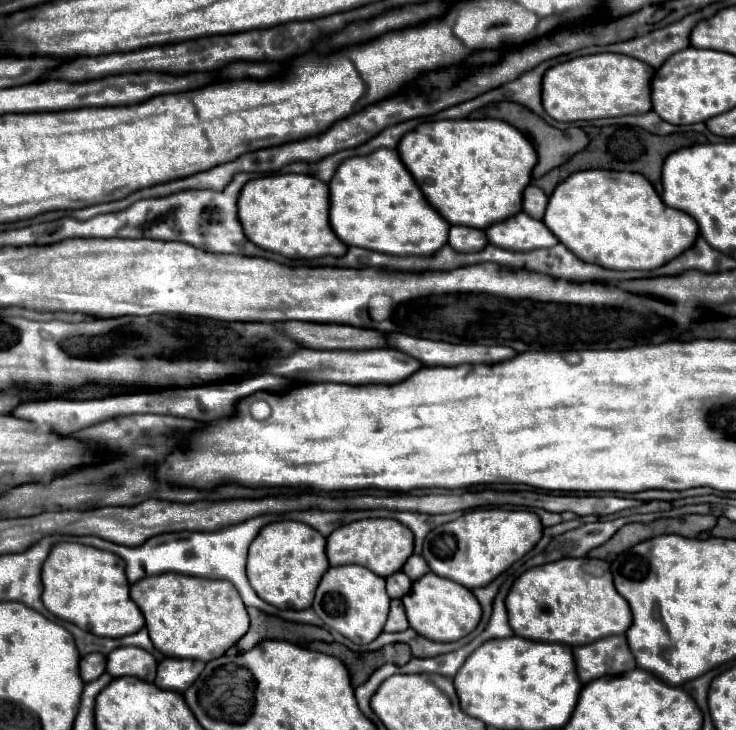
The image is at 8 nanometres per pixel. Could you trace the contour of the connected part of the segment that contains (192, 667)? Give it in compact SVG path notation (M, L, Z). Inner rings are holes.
M163 659L157 667L155 685L161 689L171 689L183 693L193 685L197 675L203 671L205 663L195 659Z

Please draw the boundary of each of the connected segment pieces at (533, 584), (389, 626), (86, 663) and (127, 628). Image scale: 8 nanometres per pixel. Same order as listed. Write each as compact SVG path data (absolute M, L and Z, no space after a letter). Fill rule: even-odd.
M559 559L525 571L507 595L509 625L515 635L531 641L587 645L609 635L623 635L631 623L629 603L613 587L609 563L603 559Z
M393 599L393 601L391 601L389 619L387 619L387 623L385 623L385 631L387 631L387 633L395 633L395 631L405 631L405 629L409 629L409 621L407 621L403 603L401 603L401 599Z
M85 655L81 659L81 679L85 683L89 681L95 681L97 677L101 677L105 673L105 657L103 655Z
M71 541L55 543L43 563L43 587L43 603L53 615L85 627L93 635L125 637L145 625L139 607L129 597L125 561L109 551Z

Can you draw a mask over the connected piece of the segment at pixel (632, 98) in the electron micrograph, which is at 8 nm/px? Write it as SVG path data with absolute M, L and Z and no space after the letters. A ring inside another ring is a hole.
M595 53L575 57L553 65L545 71L541 83L541 99L545 113L555 121L591 121L603 117L637 115L651 111L649 79L653 69L633 57L619 53Z

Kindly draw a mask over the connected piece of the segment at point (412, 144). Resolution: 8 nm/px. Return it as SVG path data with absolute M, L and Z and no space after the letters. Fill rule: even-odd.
M499 119L425 121L403 135L397 151L425 199L445 221L477 229L487 229L521 211L521 195L537 163L527 137Z

